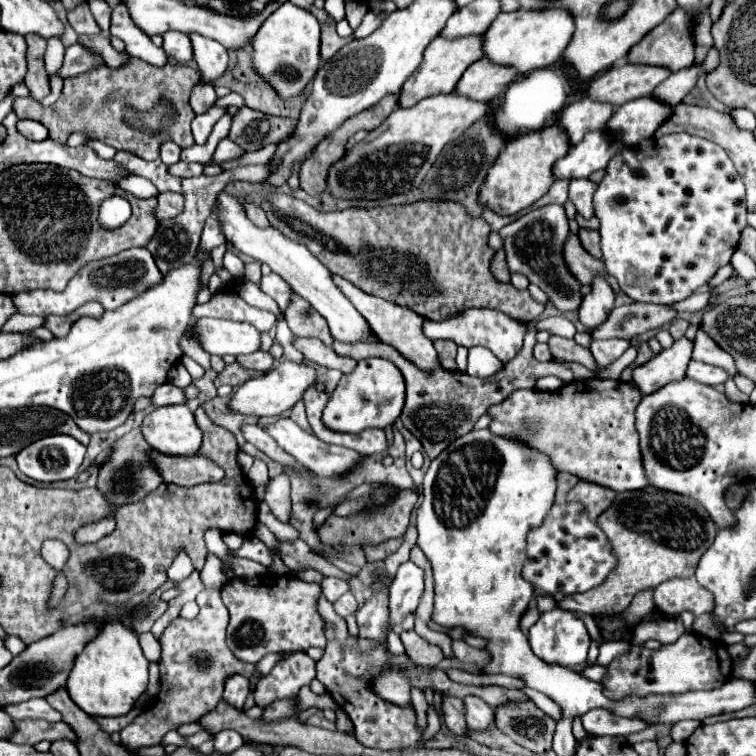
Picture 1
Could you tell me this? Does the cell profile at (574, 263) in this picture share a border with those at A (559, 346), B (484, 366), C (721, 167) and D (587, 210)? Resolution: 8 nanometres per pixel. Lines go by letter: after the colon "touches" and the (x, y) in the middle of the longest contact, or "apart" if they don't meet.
A: apart
B: apart
C: touches (610, 275)
D: apart

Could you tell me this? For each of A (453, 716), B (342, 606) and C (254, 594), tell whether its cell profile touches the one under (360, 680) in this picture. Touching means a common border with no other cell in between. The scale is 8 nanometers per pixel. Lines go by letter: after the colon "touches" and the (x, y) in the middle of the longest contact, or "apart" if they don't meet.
A: touches (453, 696)
B: touches (337, 613)
C: touches (322, 621)

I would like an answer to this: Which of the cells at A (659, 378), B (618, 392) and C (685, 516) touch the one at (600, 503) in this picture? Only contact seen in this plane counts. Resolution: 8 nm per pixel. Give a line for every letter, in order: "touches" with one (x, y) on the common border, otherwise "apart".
A: apart
B: touches (599, 485)
C: touches (607, 507)

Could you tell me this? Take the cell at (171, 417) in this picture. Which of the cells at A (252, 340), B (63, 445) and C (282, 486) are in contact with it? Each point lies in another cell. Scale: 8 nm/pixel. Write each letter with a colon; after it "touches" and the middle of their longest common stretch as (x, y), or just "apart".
A: apart
B: apart
C: apart

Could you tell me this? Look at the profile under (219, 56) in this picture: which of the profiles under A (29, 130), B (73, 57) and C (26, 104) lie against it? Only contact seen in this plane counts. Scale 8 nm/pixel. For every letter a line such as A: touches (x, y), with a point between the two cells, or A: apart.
A: apart
B: apart
C: touches (198, 71)

